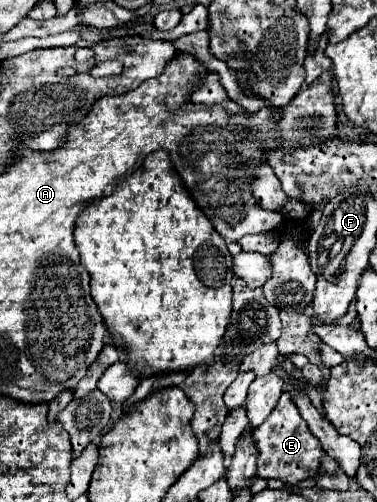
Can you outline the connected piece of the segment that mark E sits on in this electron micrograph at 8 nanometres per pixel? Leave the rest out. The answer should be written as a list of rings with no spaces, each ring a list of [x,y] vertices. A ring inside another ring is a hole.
[[[284,392],[274,408],[274,412],[266,418],[266,422],[262,422],[262,426],[258,426],[254,430],[254,440],[260,452],[258,458],[258,478],[278,478],[288,482],[290,486],[294,486],[300,480],[312,478],[318,472],[320,466],[320,458],[324,454],[324,450],[320,448],[320,442],[316,436],[310,434],[306,422],[302,420],[298,406],[294,404],[292,396],[288,392]]]

